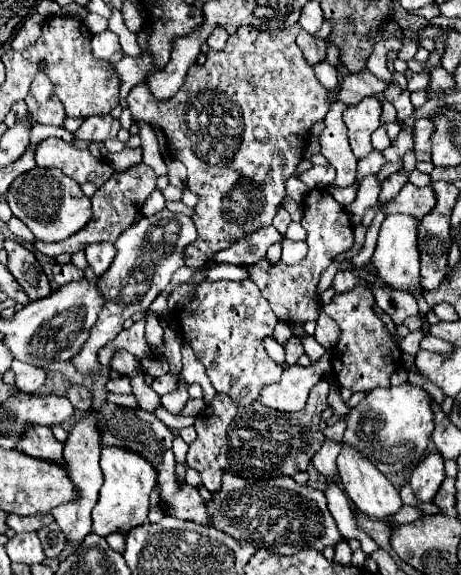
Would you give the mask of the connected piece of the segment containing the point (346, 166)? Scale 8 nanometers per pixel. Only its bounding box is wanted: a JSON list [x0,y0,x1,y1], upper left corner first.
[319,103,357,185]

